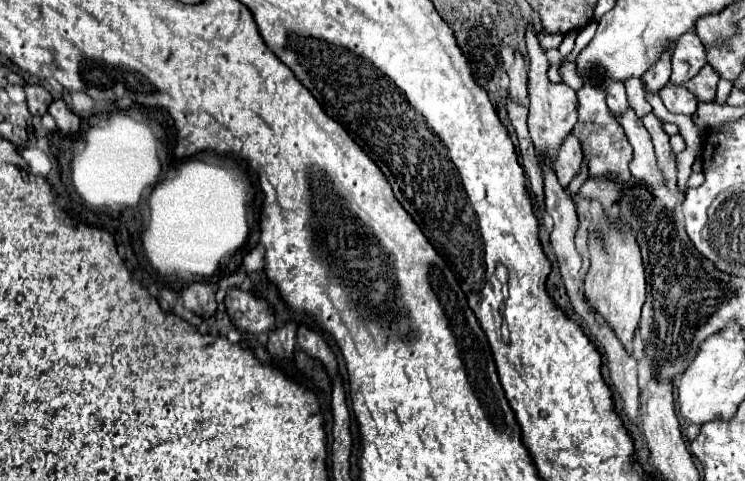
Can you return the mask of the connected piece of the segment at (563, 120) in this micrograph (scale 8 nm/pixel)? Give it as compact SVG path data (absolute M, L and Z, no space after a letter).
M532 28L526 30L526 46L528 46L528 96L530 96L530 112L528 112L528 128L530 128L530 136L532 142L536 146L536 154L542 164L548 164L550 168L554 168L554 160L558 156L558 150L562 146L562 142L566 140L566 136L572 132L574 124L576 124L576 92L566 86L566 84L552 84L546 76L548 72L548 58L544 54L544 50L538 44L538 38L534 34Z

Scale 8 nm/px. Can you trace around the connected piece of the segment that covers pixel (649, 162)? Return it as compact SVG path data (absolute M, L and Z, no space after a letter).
M630 110L618 122L622 124L622 128L624 128L624 132L626 132L626 136L634 148L634 158L630 162L632 176L636 180L644 180L646 186L650 186L650 188L664 188L666 186L664 174L658 168L650 134L642 126L640 118L634 114L634 110Z

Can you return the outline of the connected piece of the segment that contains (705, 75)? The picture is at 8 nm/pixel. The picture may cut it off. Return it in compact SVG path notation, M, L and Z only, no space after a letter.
M706 64L706 68L702 68L702 72L698 72L698 76L694 76L692 80L686 82L686 88L698 98L698 102L712 102L718 80L720 80L718 72L714 72L714 68L710 68L710 64Z

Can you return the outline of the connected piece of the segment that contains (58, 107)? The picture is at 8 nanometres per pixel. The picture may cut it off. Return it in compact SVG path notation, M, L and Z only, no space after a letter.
M54 100L50 104L50 110L48 112L54 116L54 120L58 124L58 130L62 134L74 134L74 132L78 132L80 118L68 110L68 106L66 106L64 100Z

